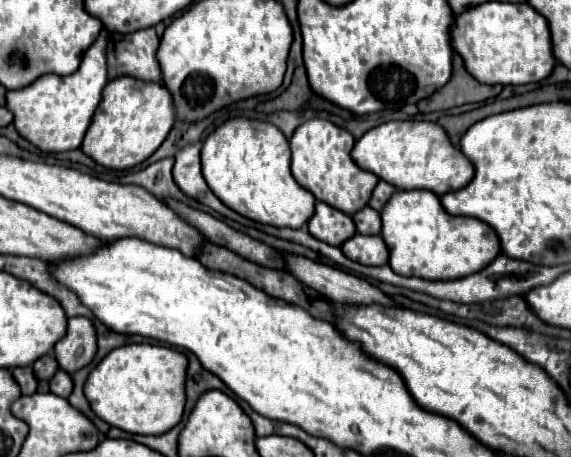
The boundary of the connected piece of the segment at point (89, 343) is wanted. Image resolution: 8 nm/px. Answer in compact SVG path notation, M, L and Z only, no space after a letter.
M87 317L69 319L67 335L55 345L55 357L59 367L67 373L75 373L89 365L97 353L97 331Z

